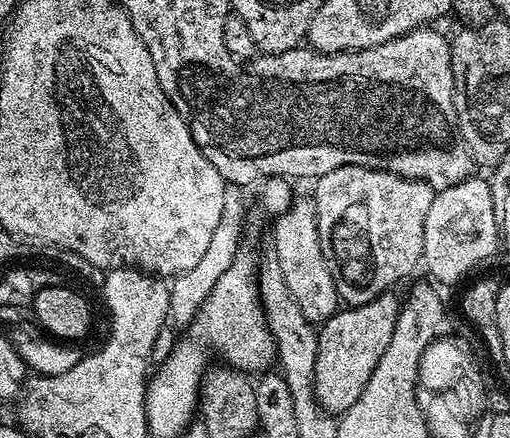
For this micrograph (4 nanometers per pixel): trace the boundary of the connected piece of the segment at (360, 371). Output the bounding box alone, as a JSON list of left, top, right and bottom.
[313,293,402,415]

